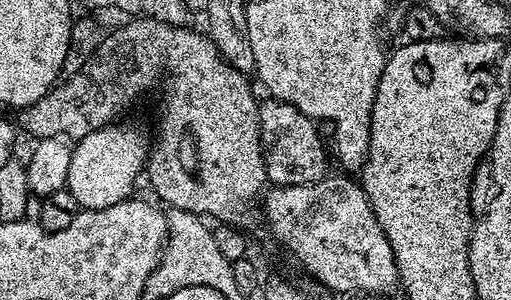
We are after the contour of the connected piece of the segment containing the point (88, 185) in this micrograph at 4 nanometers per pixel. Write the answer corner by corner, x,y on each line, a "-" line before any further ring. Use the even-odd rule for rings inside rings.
102,128
87,134
72,145
70,169
65,188
75,198
78,209
101,212
107,206
130,199
137,179
142,179
147,164
147,140
132,132
105,132

